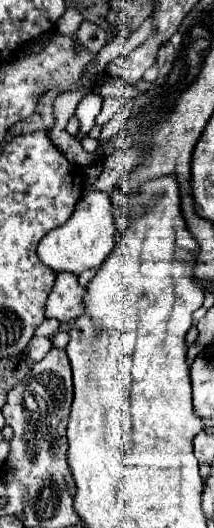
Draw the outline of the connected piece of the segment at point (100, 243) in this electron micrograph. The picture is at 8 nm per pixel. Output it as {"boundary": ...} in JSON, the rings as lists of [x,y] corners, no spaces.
{"boundary":[[[98,160],[94,166],[90,166],[86,170],[88,180],[84,186],[84,194],[76,204],[74,214],[62,226],[50,230],[38,244],[38,258],[46,266],[50,266],[54,272],[80,274],[88,268],[100,268],[102,260],[106,260],[106,256],[110,254],[110,250],[116,244],[116,238],[114,238],[116,224],[114,224],[114,216],[112,216],[110,196],[106,192],[94,190],[94,180],[100,176],[102,168],[104,168],[104,160]]]}

